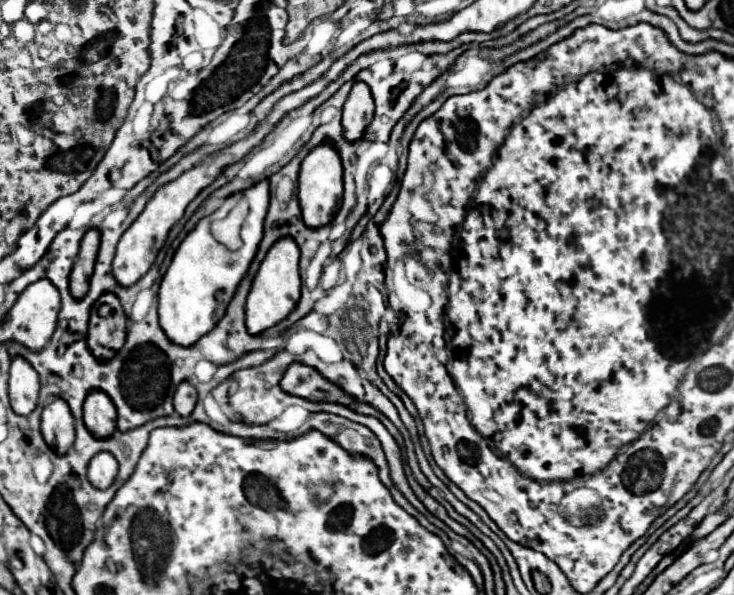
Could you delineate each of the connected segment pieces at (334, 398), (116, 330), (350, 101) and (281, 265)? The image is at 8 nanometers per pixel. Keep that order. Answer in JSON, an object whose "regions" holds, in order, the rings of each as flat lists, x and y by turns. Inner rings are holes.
{"regions":[[[293,362,287,368,285,376,281,378,281,388,287,394,299,396,299,398,305,398,305,400,311,400,311,402,337,402,337,404,343,404,343,406,351,408,357,414,375,416,385,426,391,426,391,422,381,412,377,412,369,404,357,402,355,398,343,394,335,384,329,384,329,380,325,380,315,368,309,368,309,366]],[[113,296,111,300,107,300,107,304,111,308,111,314,101,318,97,310,93,310,91,320,89,320,89,332,87,332,87,346,91,354,101,362,111,360,125,344,127,318,121,308,121,302]],[[355,82,343,106,343,118,341,118,343,136,347,142,357,142,363,136,365,128,373,120,373,112,375,112,375,104,367,84]],[[277,240,273,248,267,252,265,260,259,266,259,272,253,280,251,292,247,296,247,308,245,308,245,326,247,332,257,336,263,330,275,326,283,318,287,318,297,302,301,298,301,278,299,278,299,248,293,244,293,240]]]}

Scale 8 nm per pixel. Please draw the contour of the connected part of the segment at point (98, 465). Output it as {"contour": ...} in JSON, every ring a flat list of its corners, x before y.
{"contour":[[99,452,97,456,93,456,93,460,89,462,89,470,87,470,87,480,91,482,93,488,97,490,107,490,115,476,117,476,117,460,109,454,109,452]]}

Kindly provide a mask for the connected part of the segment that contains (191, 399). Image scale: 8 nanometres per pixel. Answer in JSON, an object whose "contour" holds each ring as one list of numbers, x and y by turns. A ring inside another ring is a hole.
{"contour":[[181,382,177,386,177,392,175,392,175,398,173,398,173,406,175,406,175,412,183,418,187,418,193,408,195,408,195,402,197,402,197,390,189,384,189,382]]}

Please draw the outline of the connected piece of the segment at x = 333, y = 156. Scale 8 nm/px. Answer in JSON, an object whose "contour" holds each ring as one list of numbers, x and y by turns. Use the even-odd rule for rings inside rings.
{"contour":[[321,144,321,148,313,148,309,156,301,164,299,172,299,206,303,214,303,222,307,228,323,228,331,224,335,214,341,208,341,196,343,196,343,168,337,152,329,148,329,144]]}

